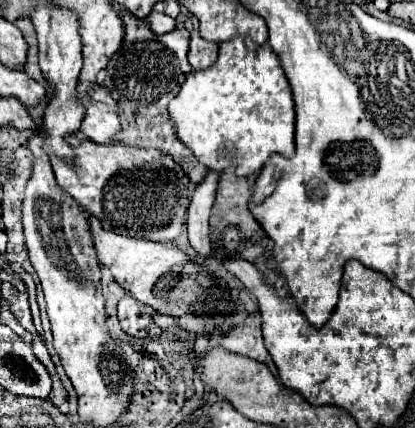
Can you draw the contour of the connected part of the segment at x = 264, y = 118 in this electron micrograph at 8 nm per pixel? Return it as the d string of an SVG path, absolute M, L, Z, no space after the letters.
M235 35L233 39L219 43L217 63L209 69L189 73L179 95L169 101L169 115L177 127L179 139L193 149L195 157L205 167L219 173L233 165L237 175L259 175L273 153L283 157L293 157L295 153L295 103L285 71L269 45L255 45L247 35Z

